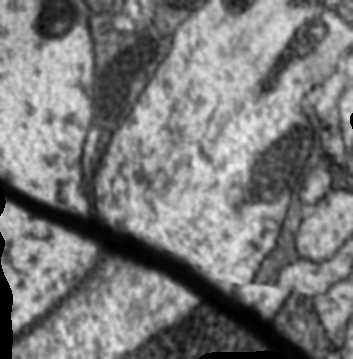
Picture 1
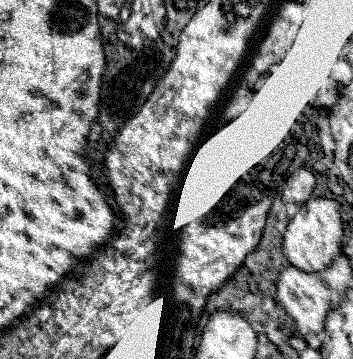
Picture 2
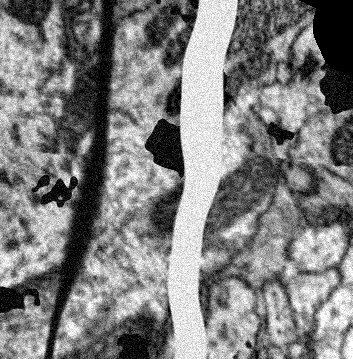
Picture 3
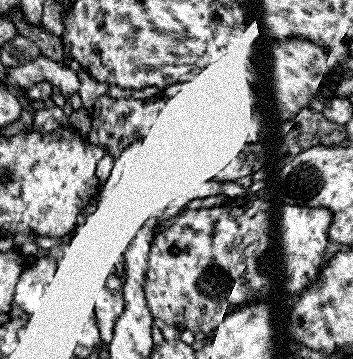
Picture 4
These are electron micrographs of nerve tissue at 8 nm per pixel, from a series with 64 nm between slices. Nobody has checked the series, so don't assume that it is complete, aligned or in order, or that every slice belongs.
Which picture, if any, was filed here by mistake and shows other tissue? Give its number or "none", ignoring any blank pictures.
4

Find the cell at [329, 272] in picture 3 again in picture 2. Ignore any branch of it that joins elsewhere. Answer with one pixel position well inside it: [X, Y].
[304, 296]

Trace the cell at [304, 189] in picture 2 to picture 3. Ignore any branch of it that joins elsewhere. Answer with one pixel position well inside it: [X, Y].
[299, 178]

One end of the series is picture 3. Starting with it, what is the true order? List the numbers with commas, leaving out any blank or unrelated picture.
3, 2, 1

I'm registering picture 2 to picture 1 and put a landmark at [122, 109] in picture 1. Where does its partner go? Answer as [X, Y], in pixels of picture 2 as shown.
[131, 108]

